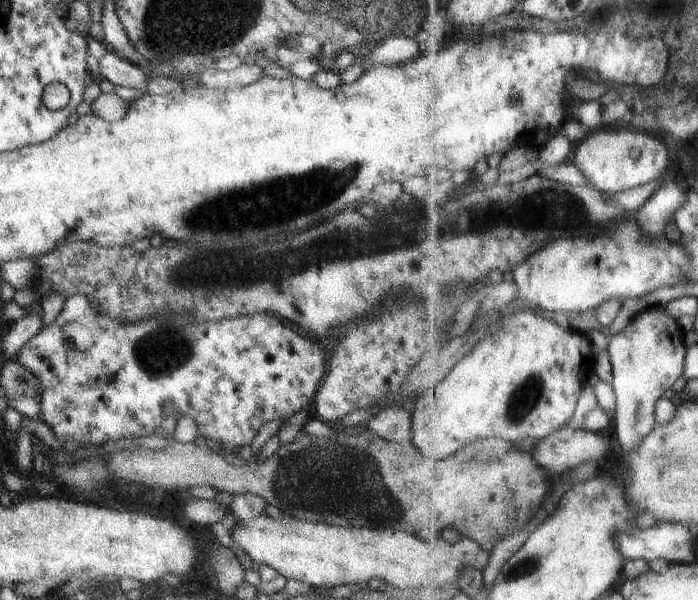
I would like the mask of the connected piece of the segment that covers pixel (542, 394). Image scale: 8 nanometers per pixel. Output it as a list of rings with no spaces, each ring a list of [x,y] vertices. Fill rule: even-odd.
[[[518,312],[518,314],[510,314],[506,316],[500,324],[492,326],[492,334],[488,338],[484,338],[464,360],[460,361],[460,364],[452,370],[450,376],[446,377],[446,380],[442,381],[440,386],[432,385],[418,396],[418,398],[412,403],[410,408],[412,419],[412,436],[411,443],[416,447],[416,450],[420,454],[426,454],[426,458],[432,458],[432,460],[448,460],[452,456],[456,456],[466,444],[472,444],[480,438],[508,438],[512,442],[516,440],[522,440],[522,438],[528,438],[531,443],[546,440],[548,436],[556,434],[558,430],[567,427],[572,420],[574,420],[574,414],[578,410],[578,400],[580,400],[580,393],[584,390],[586,384],[590,383],[590,378],[594,376],[596,372],[596,360],[597,355],[594,353],[592,341],[588,335],[584,335],[582,332],[576,329],[566,329],[562,324],[554,322],[552,316],[543,313],[533,312]]]

